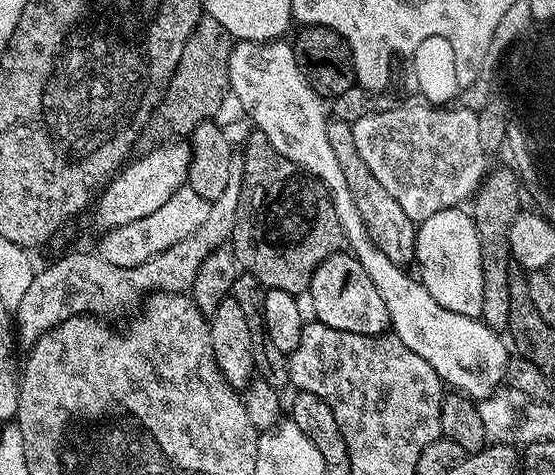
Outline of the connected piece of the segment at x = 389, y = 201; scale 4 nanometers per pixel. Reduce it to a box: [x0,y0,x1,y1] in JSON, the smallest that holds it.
[327,117,417,265]

